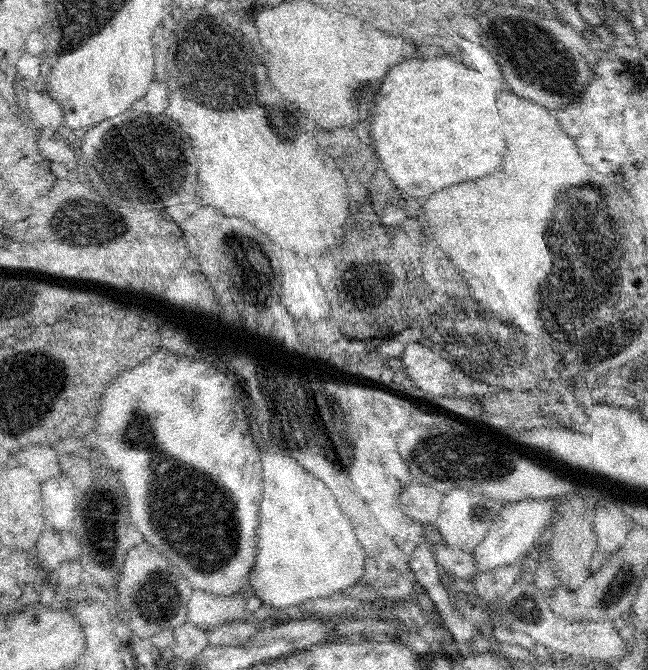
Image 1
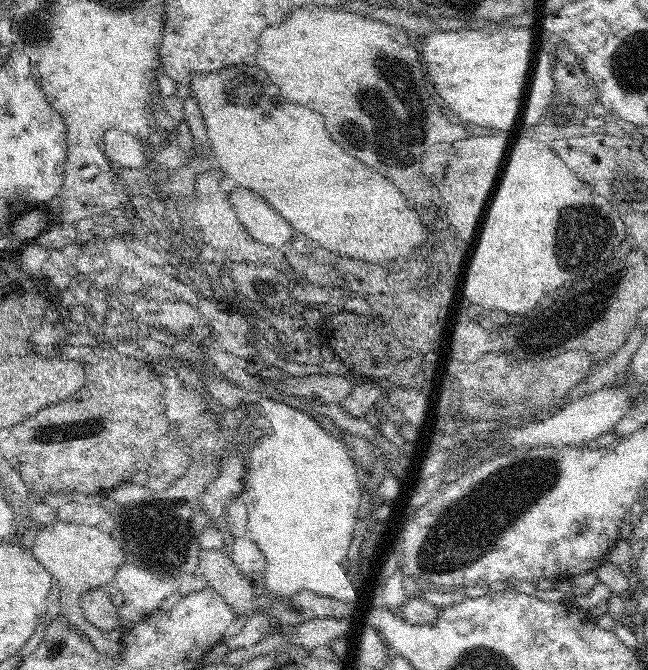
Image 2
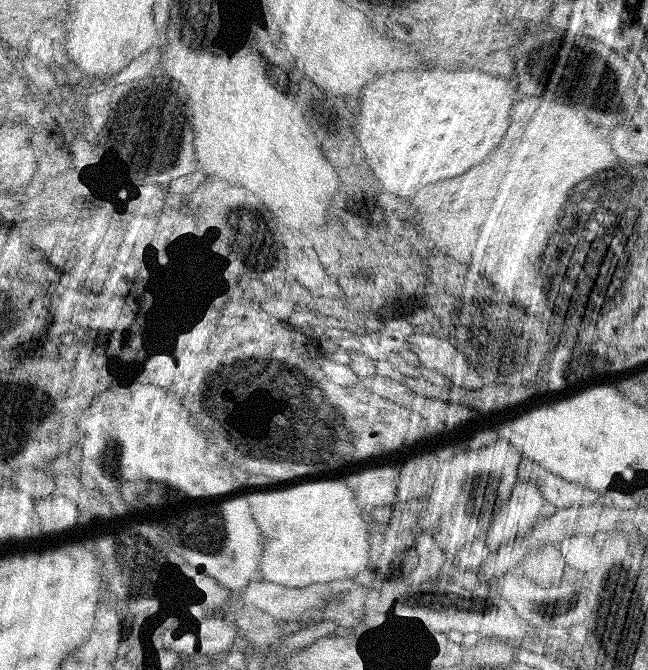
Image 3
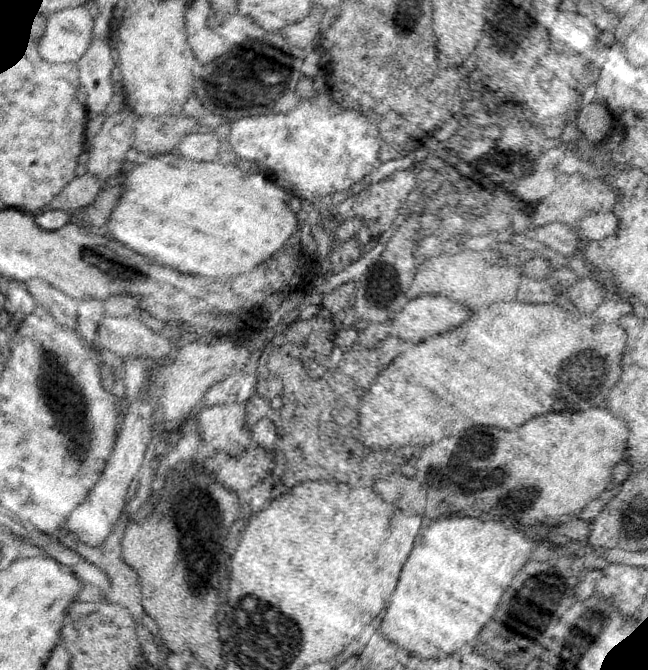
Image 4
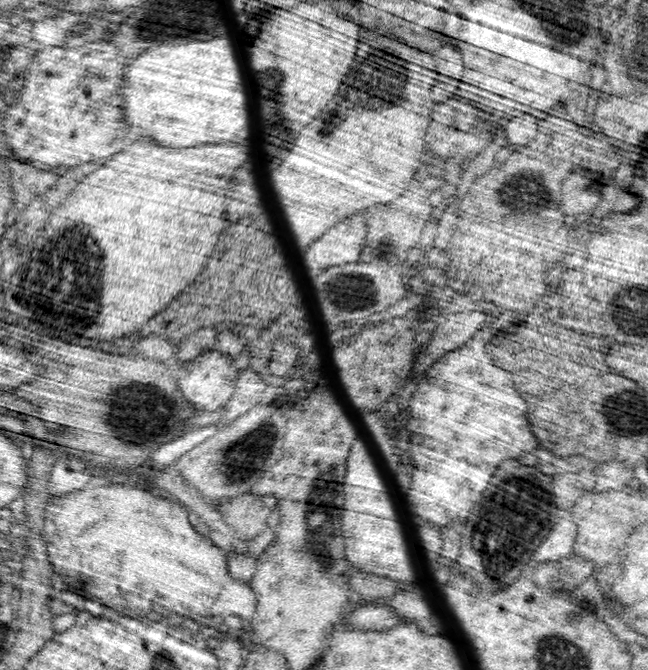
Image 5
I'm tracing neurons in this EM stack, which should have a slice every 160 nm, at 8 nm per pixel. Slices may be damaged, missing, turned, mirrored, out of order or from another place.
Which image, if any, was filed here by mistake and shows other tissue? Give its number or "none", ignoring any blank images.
none

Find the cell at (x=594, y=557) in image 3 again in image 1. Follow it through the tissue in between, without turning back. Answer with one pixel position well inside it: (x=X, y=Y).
(x=610, y=528)

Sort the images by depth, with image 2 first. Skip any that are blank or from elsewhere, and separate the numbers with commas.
2, 4, 5, 1, 3

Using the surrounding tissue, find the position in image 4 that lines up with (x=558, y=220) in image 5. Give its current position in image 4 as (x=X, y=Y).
(x=559, y=149)

